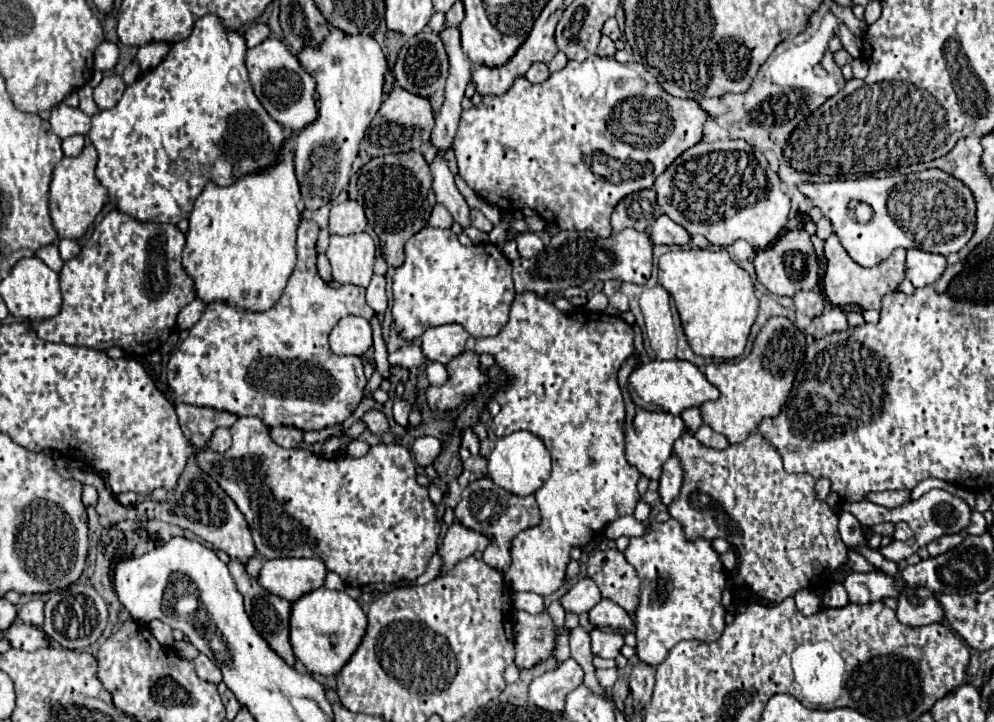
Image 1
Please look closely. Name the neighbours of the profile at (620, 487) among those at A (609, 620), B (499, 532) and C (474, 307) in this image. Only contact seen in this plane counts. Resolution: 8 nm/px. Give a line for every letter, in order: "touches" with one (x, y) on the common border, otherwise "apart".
A: apart
B: touches (524, 530)
C: touches (502, 328)

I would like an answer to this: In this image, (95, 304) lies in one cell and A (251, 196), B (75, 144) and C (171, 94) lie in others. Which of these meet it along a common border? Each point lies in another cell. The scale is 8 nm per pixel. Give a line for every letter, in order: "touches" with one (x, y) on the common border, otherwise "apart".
A: touches (184, 266)
B: apart
C: touches (144, 221)

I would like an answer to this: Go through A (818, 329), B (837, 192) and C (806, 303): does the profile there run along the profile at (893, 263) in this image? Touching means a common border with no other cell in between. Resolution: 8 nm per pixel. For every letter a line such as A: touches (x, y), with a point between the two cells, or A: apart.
A: touches (839, 306)
B: touches (859, 263)
C: touches (824, 295)

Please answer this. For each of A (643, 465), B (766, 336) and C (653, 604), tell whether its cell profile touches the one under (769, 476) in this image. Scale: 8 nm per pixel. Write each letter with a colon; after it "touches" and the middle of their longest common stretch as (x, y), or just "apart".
A: touches (676, 439)
B: touches (745, 439)
C: touches (685, 533)

